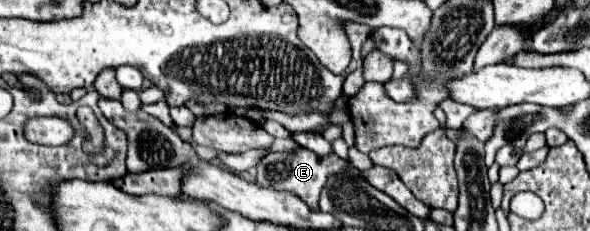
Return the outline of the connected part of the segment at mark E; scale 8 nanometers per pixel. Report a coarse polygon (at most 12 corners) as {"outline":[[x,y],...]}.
{"outline":[[307,148],[271,152],[257,184],[293,192],[319,212],[327,178],[349,162]]}

